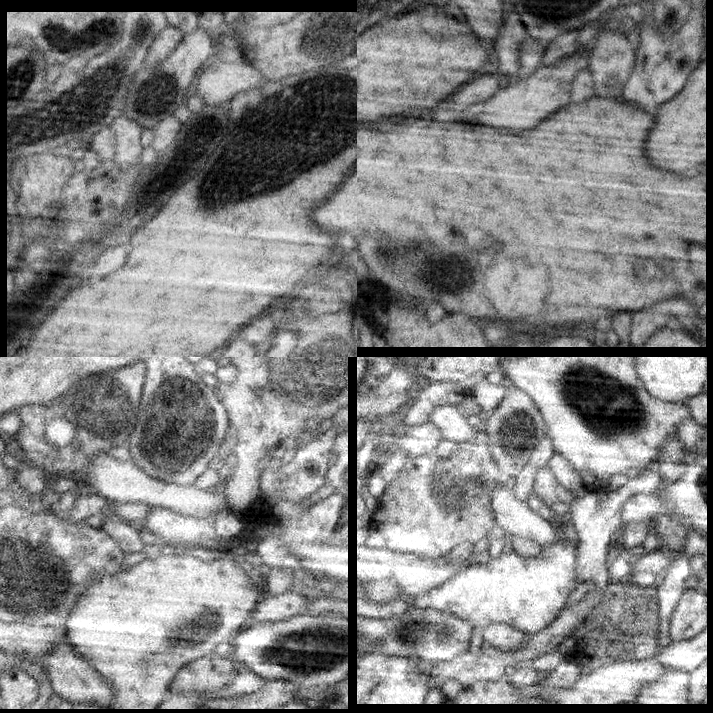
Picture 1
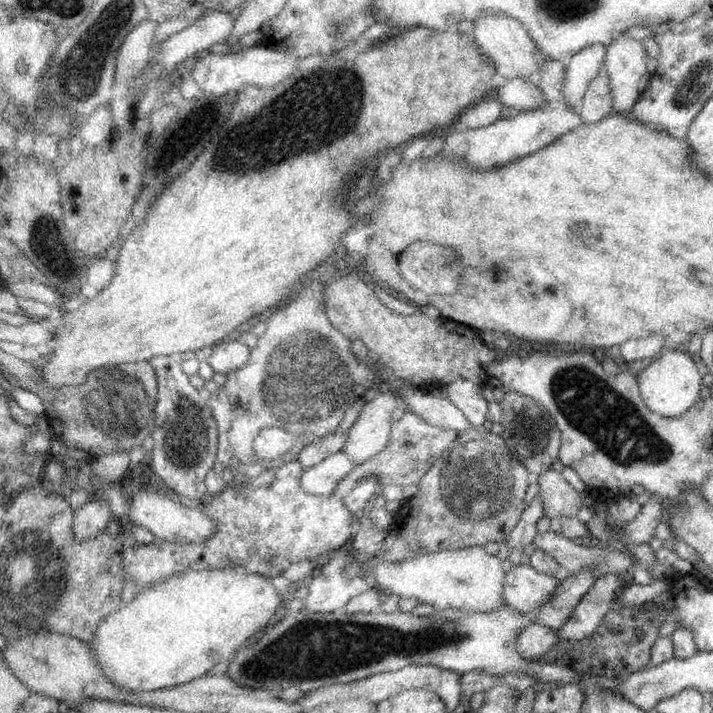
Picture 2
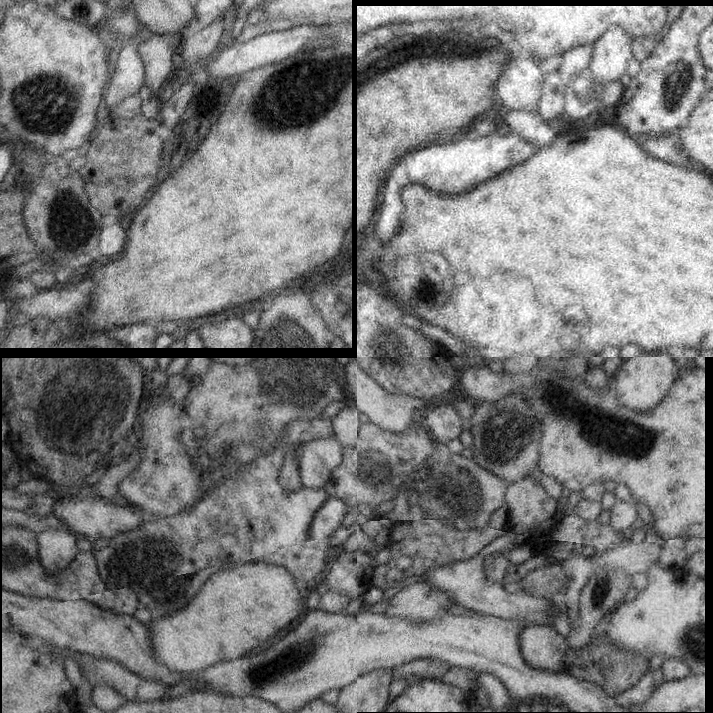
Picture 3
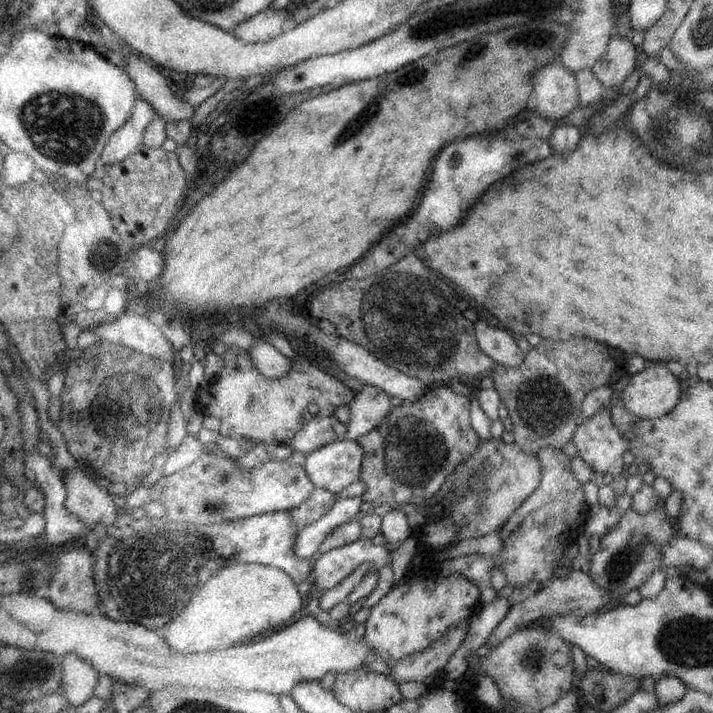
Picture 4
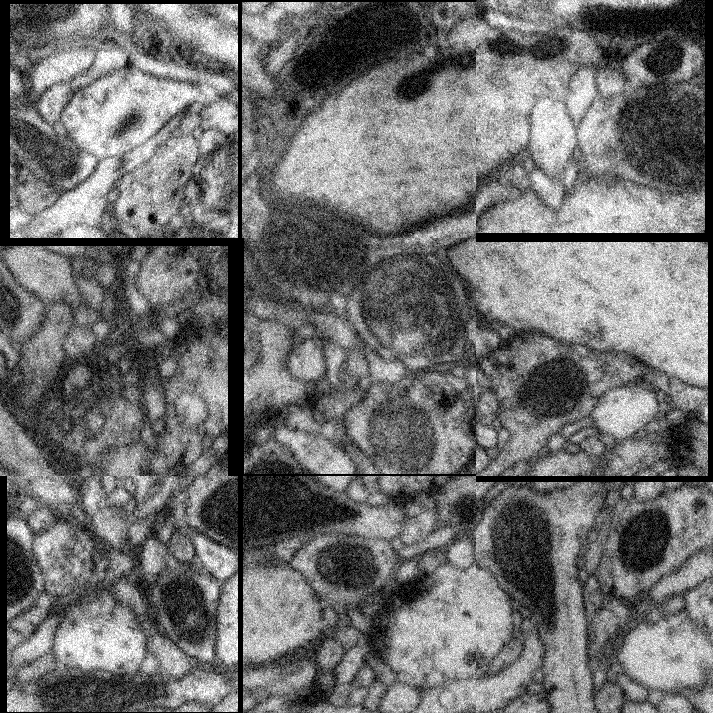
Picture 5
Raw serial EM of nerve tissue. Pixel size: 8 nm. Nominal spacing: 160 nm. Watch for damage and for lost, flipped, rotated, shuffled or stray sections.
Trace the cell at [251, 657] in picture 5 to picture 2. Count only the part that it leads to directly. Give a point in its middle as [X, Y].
[172, 634]

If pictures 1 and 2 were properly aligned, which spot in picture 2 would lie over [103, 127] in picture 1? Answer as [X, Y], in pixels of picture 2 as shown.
[80, 113]

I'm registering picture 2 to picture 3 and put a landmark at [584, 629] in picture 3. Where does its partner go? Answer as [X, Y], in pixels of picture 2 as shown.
[587, 624]

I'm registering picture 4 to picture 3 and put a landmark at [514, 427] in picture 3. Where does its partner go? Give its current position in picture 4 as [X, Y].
[542, 410]

